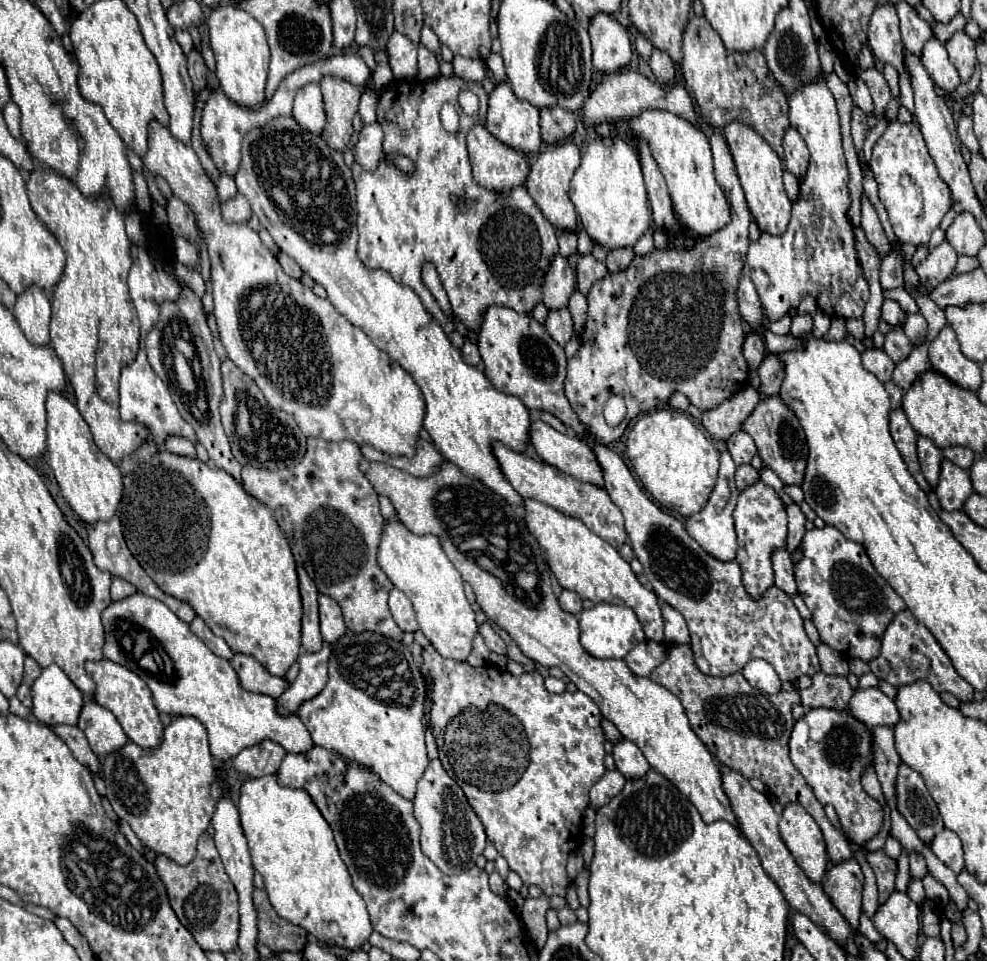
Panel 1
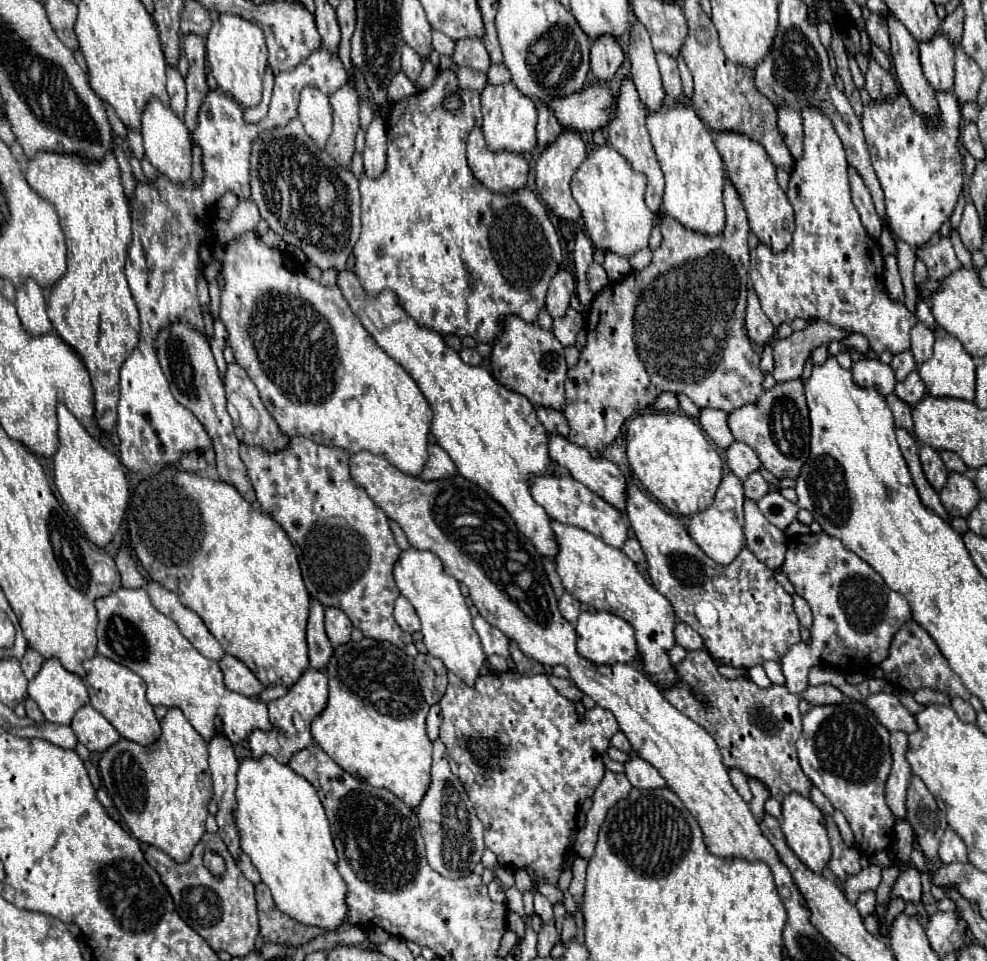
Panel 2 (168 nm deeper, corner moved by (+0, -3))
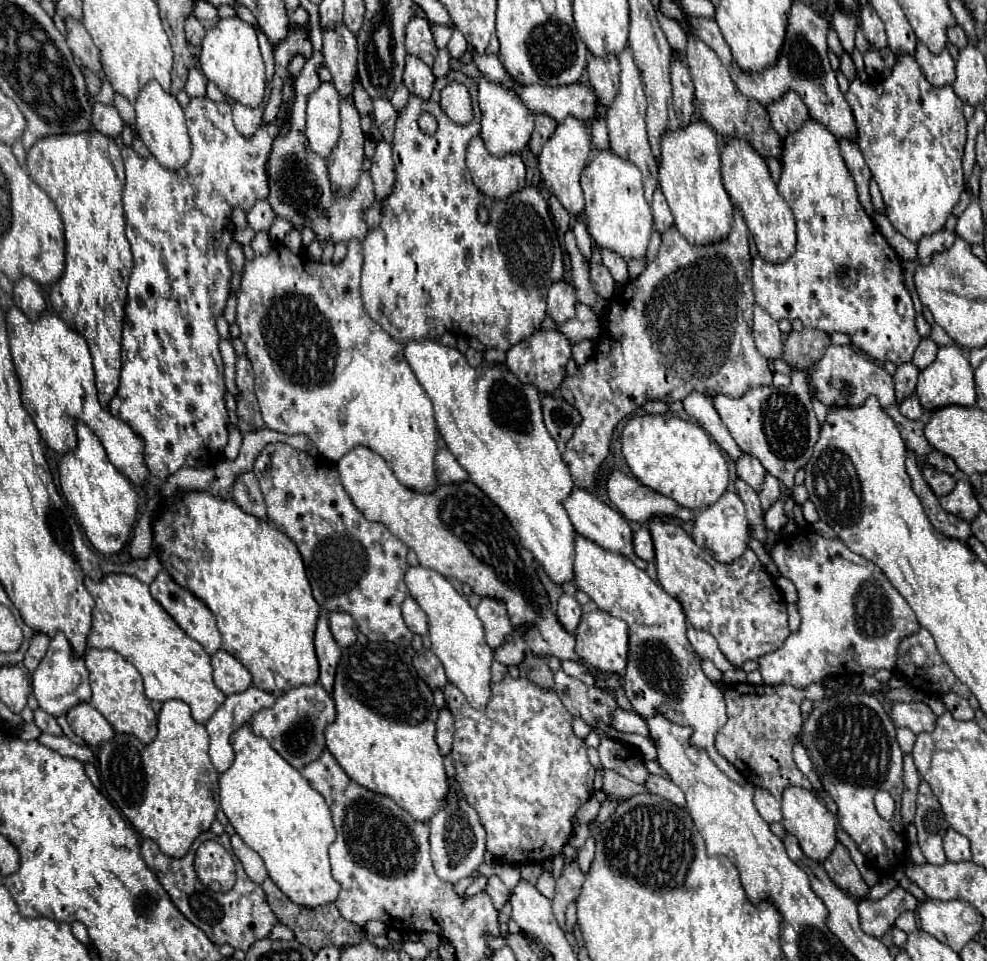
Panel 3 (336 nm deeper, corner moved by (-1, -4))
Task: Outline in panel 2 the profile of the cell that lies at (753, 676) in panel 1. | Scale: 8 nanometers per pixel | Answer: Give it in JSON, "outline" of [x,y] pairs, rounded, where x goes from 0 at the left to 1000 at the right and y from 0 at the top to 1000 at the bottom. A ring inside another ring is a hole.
{"outline":[[[764,692],[762,696],[758,696],[758,704],[760,704],[770,717],[778,717],[778,715],[782,713],[782,709],[778,707],[778,702],[776,702],[776,698],[774,698],[772,692]]]}

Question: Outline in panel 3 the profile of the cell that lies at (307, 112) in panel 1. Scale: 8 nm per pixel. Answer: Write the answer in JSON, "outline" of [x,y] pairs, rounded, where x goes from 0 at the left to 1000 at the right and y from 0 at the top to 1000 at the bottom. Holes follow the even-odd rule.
{"outline":[[[327,85],[311,106],[311,146],[313,154],[331,164],[345,142],[343,129],[343,98],[335,85]]]}

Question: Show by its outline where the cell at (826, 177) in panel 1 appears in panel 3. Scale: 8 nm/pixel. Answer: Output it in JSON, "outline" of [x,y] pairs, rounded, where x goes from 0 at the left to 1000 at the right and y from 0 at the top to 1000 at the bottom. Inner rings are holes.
{"outline":[[[820,123],[807,137],[799,137],[793,144],[791,175],[787,198],[805,223],[806,260],[799,271],[791,275],[777,275],[771,266],[763,271],[761,289],[765,314],[785,333],[810,331],[816,341],[828,341],[838,348],[854,345],[874,368],[882,370],[884,375],[903,375],[907,381],[923,377],[933,350],[927,341],[927,323],[923,304],[917,298],[913,268],[874,219],[866,187],[852,164],[848,144],[834,129]]]}

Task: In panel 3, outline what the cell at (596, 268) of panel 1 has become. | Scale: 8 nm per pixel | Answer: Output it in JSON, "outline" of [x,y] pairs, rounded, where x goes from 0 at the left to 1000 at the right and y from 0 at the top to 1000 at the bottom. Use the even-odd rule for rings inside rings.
{"outline":[[[599,275],[599,291],[601,291],[601,298],[605,300],[607,308],[613,308],[615,312],[621,308],[623,291],[611,275]]]}

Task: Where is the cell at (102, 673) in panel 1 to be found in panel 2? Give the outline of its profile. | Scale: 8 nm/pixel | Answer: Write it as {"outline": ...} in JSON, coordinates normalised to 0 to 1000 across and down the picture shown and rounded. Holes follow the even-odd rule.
{"outline":[[[95,682],[93,686],[85,688],[87,698],[87,715],[91,721],[93,736],[101,740],[116,759],[130,771],[136,771],[140,775],[154,775],[162,767],[162,752],[156,744],[154,734],[148,727],[148,711],[138,700],[134,700],[130,694],[116,690],[113,686],[107,686],[103,682]]]}

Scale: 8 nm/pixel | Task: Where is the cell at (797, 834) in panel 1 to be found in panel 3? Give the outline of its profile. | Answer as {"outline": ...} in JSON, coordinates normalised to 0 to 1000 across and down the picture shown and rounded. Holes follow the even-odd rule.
{"outline":[[[799,818],[793,824],[793,860],[799,868],[807,870],[814,887],[828,897],[834,897],[840,887],[844,887],[848,872],[846,872],[846,864],[848,864],[848,851],[844,845],[840,845],[836,841],[836,837],[828,830],[826,824],[810,820],[810,818]]]}

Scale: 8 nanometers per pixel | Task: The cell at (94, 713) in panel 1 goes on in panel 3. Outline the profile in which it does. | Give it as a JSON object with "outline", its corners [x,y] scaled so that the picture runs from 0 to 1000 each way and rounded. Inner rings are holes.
{"outline":[[[90,730],[74,735],[68,741],[68,751],[72,760],[88,772],[88,776],[100,776],[106,770],[112,770],[117,764],[112,753]]]}

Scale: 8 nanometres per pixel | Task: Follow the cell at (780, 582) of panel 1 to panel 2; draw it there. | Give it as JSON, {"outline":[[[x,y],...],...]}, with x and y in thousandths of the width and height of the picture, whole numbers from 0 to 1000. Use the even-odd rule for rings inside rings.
{"outline":[[[754,521],[754,557],[758,571],[782,594],[792,594],[796,580],[796,557],[786,550],[766,528],[764,521]]]}

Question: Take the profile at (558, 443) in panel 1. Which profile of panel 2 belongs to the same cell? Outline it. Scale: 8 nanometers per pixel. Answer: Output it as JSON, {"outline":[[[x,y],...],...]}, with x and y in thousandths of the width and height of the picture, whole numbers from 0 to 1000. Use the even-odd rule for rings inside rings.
{"outline":[[[555,453],[555,473],[561,482],[565,482],[567,486],[575,488],[578,494],[588,501],[590,505],[594,505],[598,511],[606,513],[610,519],[614,519],[618,525],[622,525],[624,530],[632,532],[632,507],[634,507],[634,496],[632,492],[616,478],[612,476],[600,476],[596,467],[578,461],[573,455],[567,453]]]}

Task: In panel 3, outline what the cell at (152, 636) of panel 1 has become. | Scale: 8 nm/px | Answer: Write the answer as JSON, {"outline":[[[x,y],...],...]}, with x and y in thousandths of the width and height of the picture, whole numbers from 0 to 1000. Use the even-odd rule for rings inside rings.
{"outline":[[[108,597],[102,606],[86,601],[86,610],[96,622],[88,672],[123,678],[123,683],[127,683],[145,703],[147,724],[151,728],[185,728],[194,735],[194,743],[200,751],[210,751],[228,728],[228,722],[216,712],[212,681],[177,649],[153,620],[151,610],[131,597]]]}

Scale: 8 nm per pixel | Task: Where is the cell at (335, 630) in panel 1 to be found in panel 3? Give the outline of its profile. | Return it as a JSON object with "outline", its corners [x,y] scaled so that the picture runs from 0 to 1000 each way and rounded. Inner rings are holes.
{"outline":[[[337,637],[333,641],[333,651],[335,651],[335,658],[337,658],[337,664],[343,672],[352,674],[356,672],[360,666],[362,666],[362,649],[360,645],[350,639],[350,637]]]}

